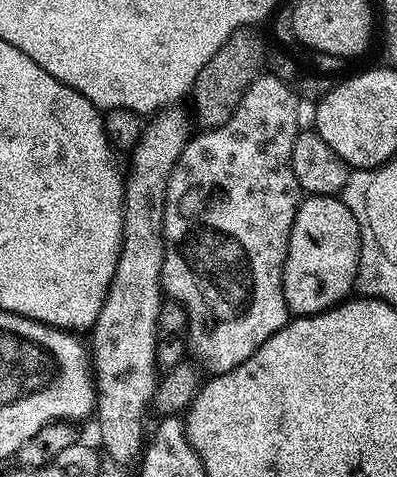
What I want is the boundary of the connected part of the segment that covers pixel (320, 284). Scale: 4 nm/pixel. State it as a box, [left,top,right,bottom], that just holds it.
[283,194,359,316]

